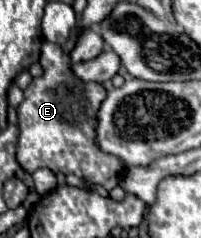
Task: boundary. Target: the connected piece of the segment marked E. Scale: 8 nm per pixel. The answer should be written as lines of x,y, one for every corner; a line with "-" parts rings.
43,42
41,66
45,74
35,78
27,90
25,98
17,106
19,116
19,136
17,136
17,162
27,172
33,174
37,168
49,168
53,172
75,174
83,180
105,186
107,190
119,184
123,164
111,154
103,154
95,146
95,114
99,102
105,98
105,88
97,82
79,82
69,70
69,56
59,44

